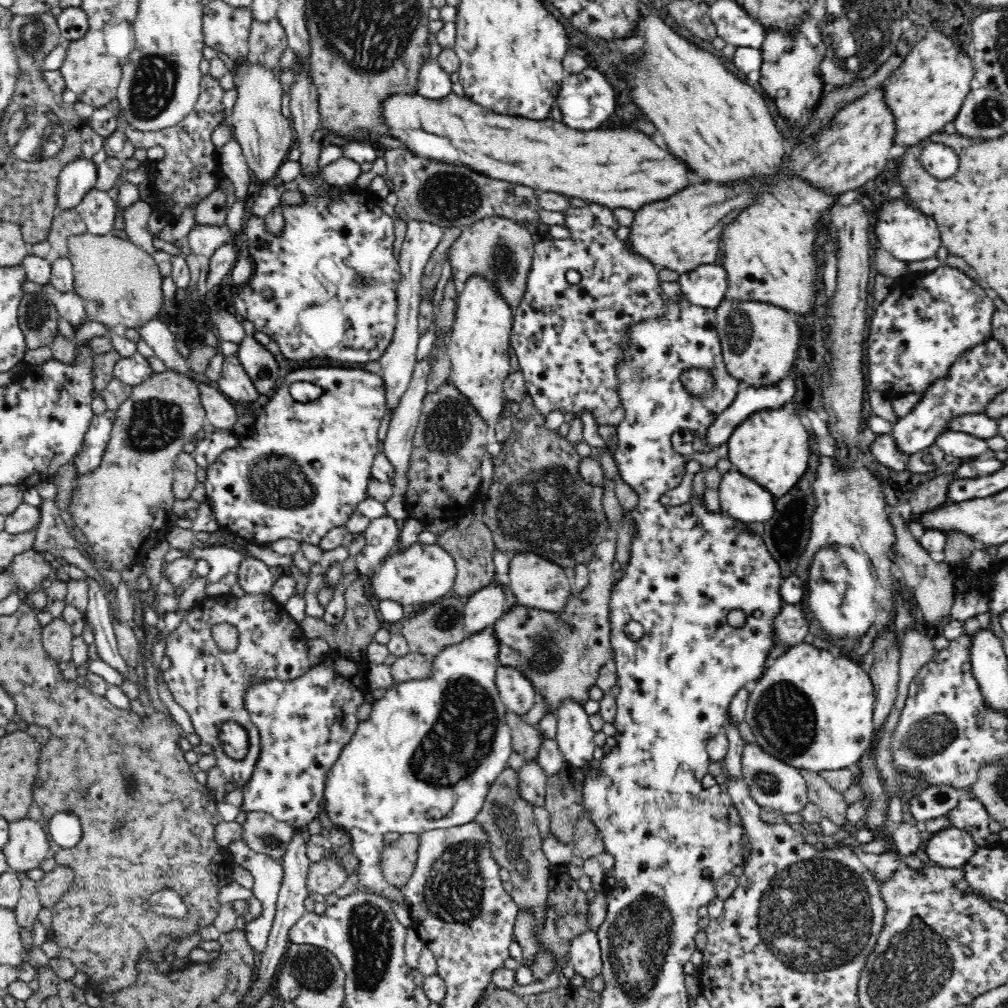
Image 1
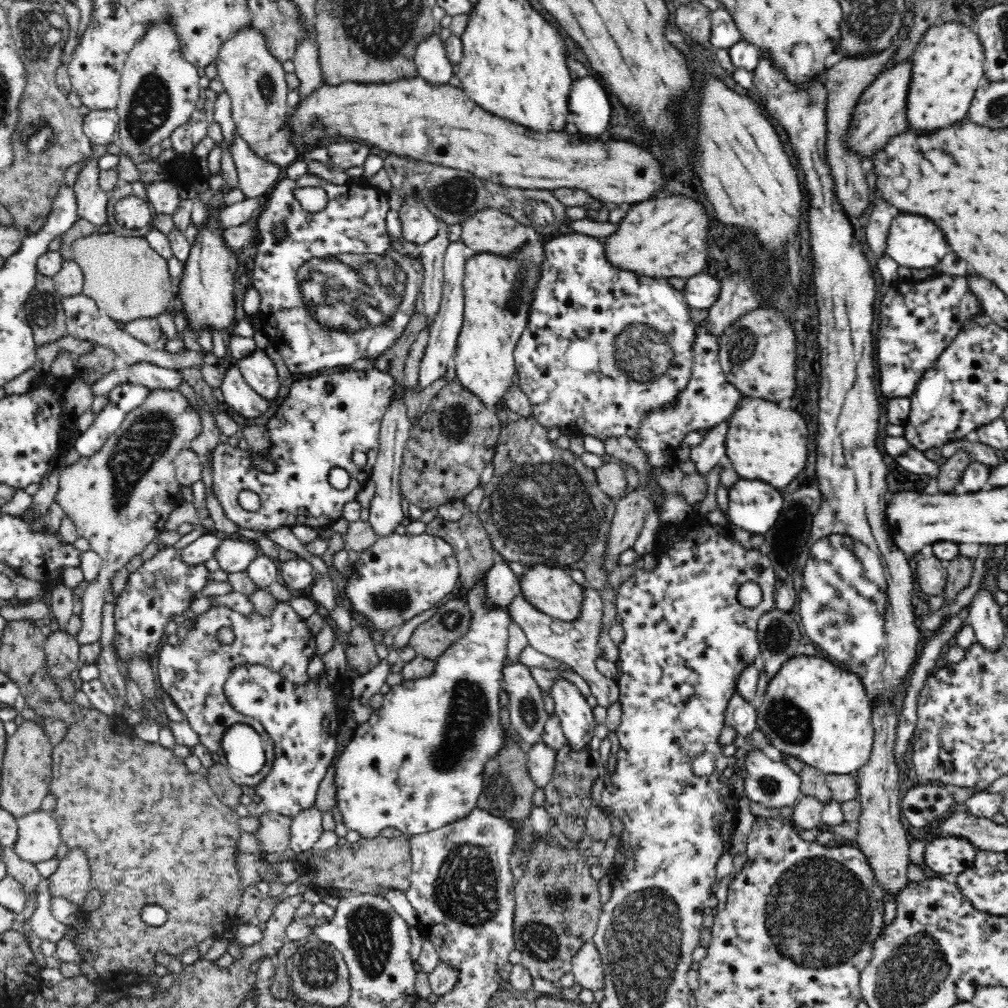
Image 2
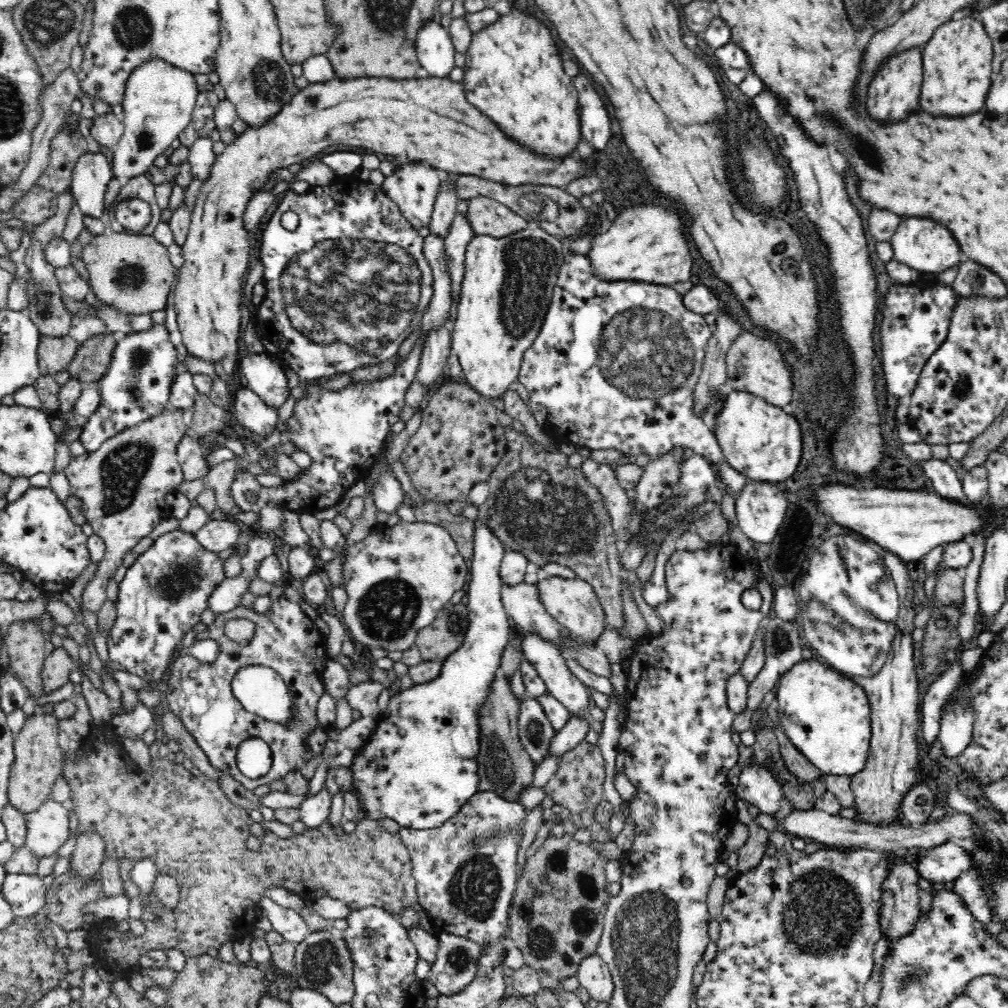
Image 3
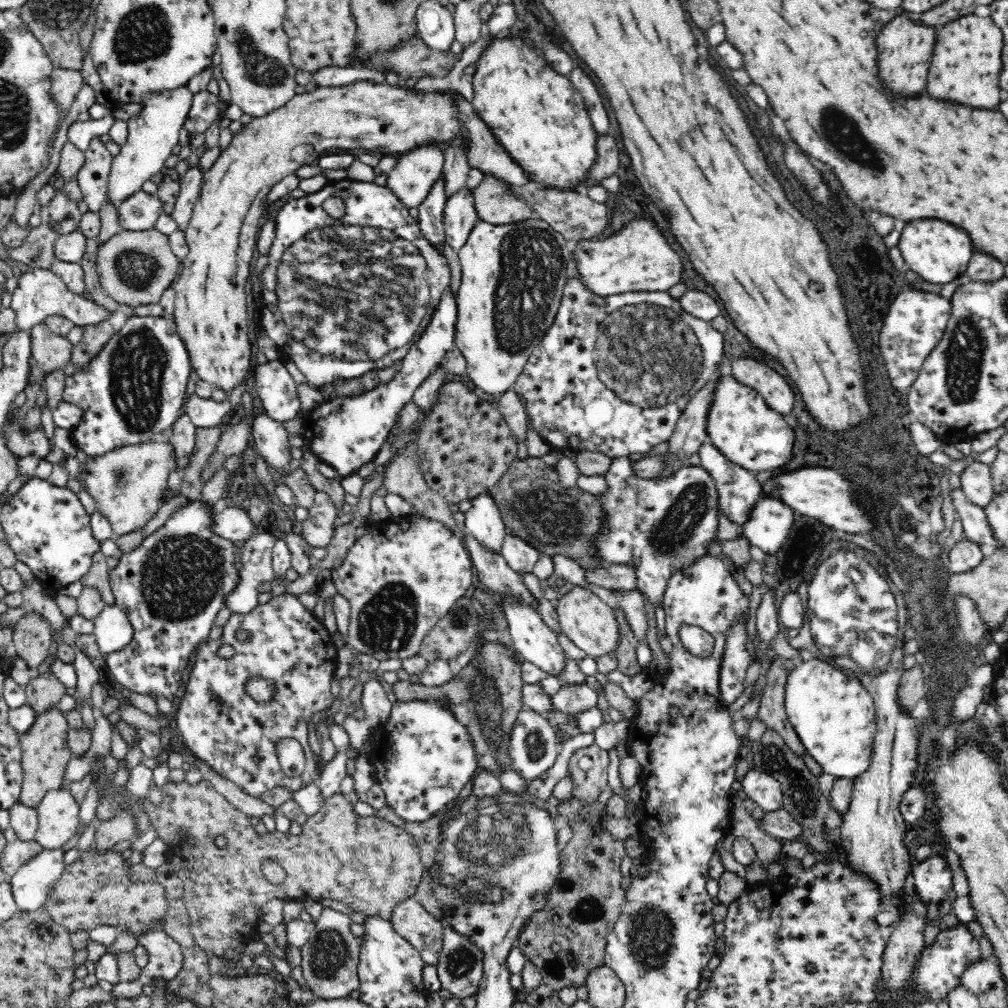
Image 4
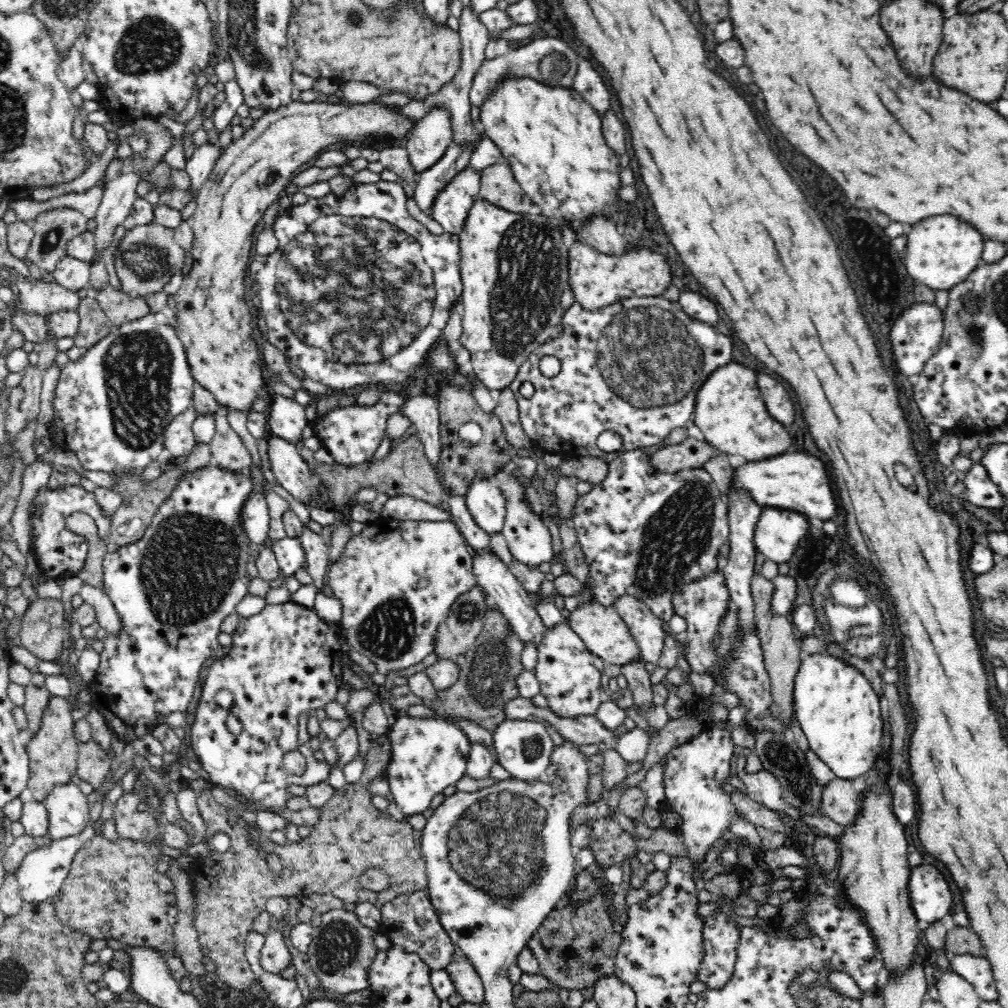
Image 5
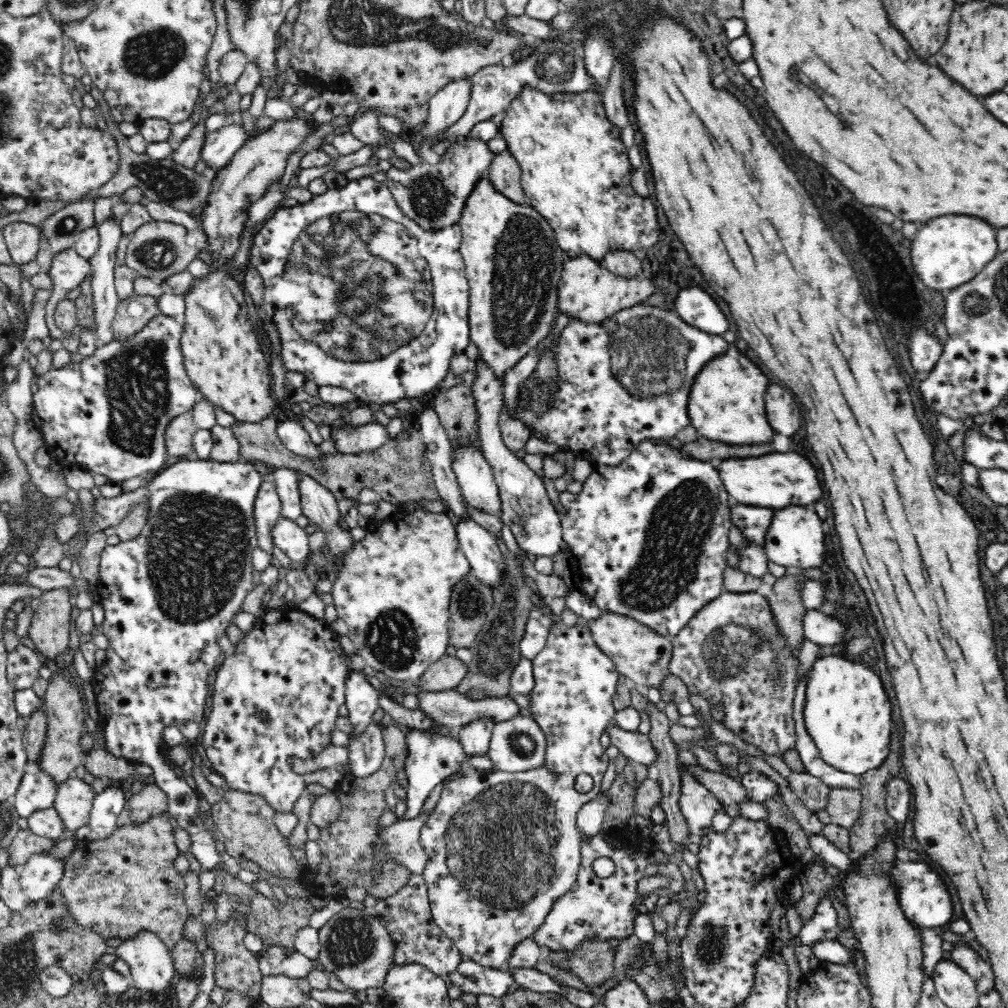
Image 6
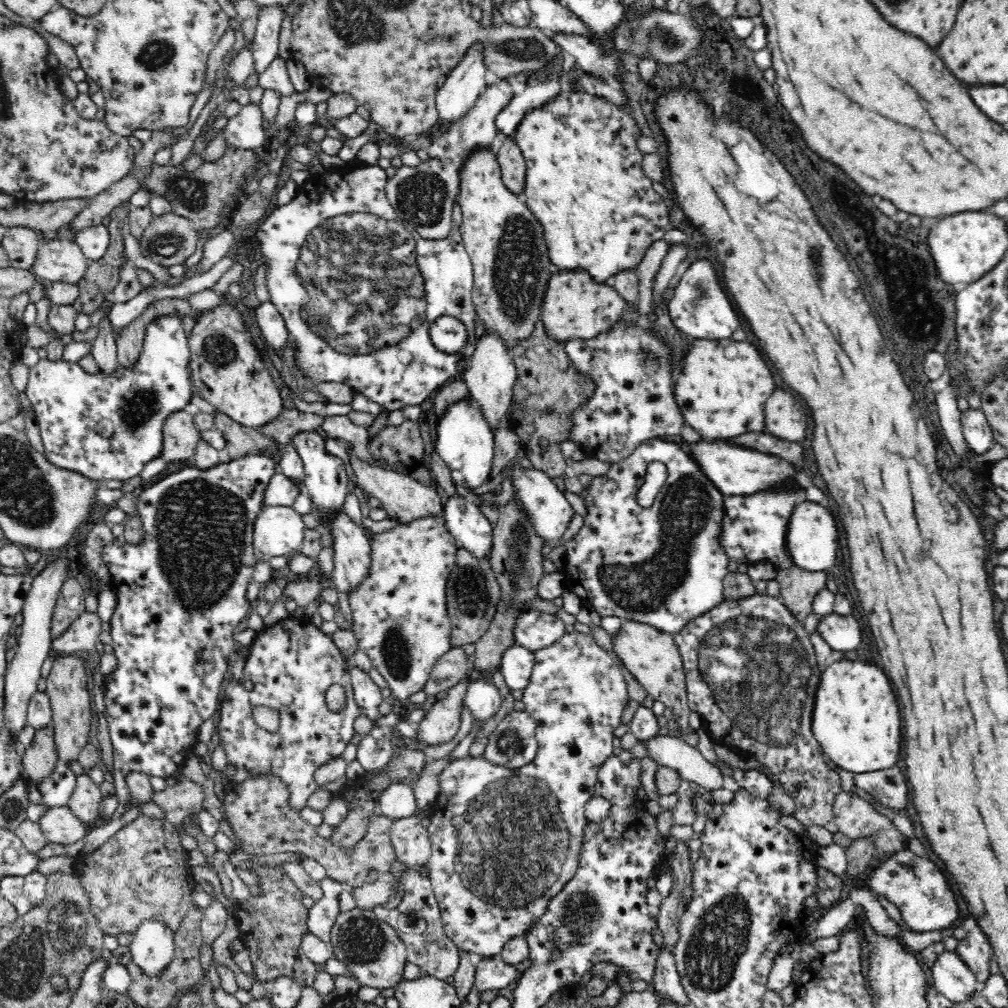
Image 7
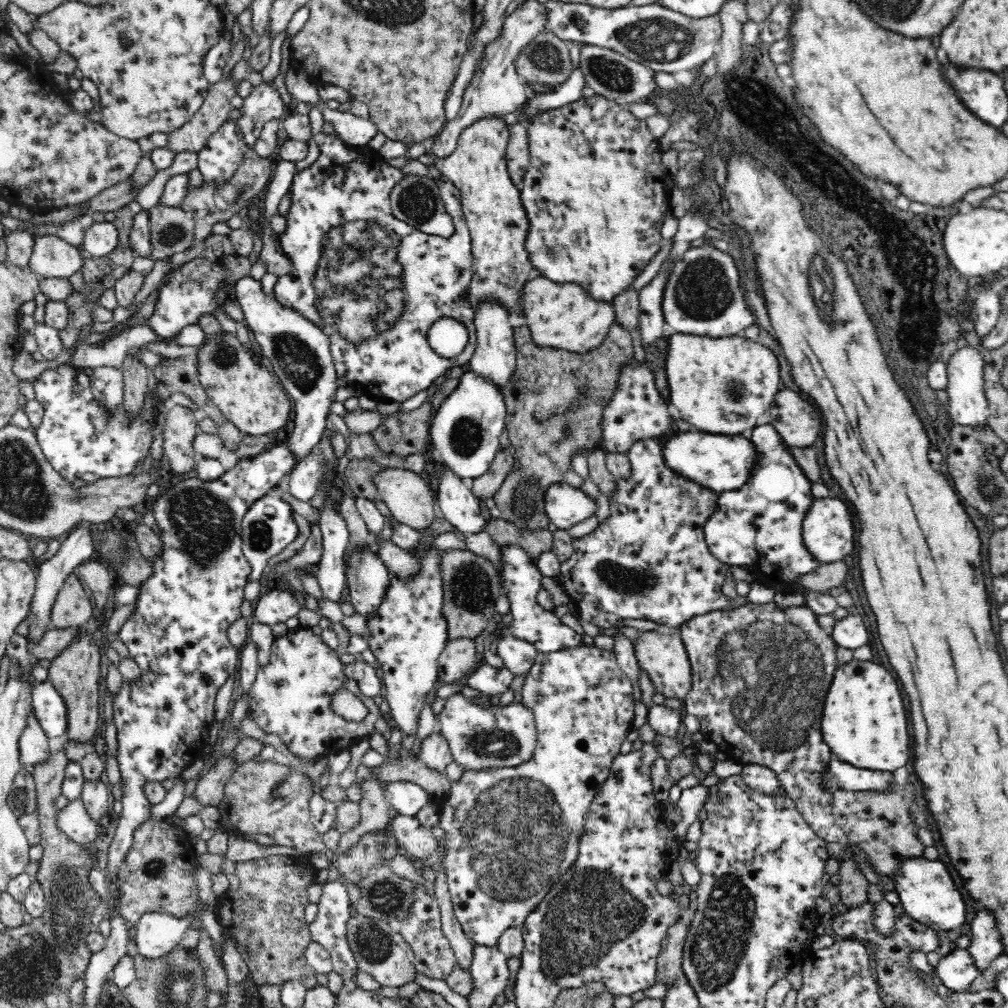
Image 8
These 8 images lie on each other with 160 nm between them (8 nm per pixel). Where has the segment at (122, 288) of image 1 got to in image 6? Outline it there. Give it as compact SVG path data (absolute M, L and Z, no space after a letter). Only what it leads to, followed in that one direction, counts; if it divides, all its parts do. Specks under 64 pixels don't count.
M154 220L139 226L130 234L125 266L134 270L137 278L146 278L157 284L162 284L169 277L184 272L201 254L197 248L190 248L186 244L188 229L188 226Z

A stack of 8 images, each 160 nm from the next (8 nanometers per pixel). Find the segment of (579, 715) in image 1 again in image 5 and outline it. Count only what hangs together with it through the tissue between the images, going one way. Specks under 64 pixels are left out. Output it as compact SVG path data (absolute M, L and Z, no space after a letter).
M473 552L473 573L476 575L477 584L490 598L490 602L494 604L496 610L504 615L506 622L508 622L508 627L512 629L512 633L516 634L516 637L524 645L532 643L532 645L536 645L536 648L538 648L543 643L548 628L540 614L538 614L531 595L506 568L506 564L497 555Z

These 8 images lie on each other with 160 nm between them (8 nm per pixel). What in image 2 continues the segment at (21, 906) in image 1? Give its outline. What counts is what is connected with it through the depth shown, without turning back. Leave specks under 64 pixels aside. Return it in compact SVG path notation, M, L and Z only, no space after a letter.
M4 847L3 859L6 863L7 875L12 876L20 885L23 886L26 898L38 894L36 891L42 877L35 868L35 864L30 864L27 860L22 860L12 847Z

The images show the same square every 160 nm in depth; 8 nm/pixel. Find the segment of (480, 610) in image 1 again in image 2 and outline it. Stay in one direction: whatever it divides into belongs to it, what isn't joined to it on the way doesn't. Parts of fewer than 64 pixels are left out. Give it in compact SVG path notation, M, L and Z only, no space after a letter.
M508 562L492 565L484 578L484 600L486 607L506 609L516 595L520 595L518 577L512 573Z

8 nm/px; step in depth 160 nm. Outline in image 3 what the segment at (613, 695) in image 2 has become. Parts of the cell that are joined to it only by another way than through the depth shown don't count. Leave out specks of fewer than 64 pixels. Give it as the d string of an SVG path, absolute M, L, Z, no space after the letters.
M526 582L517 585L501 586L501 601L508 616L527 633L554 643L562 655L567 656L565 644L570 641L570 647L597 647L596 640L583 640L564 628L545 608L538 597L536 584Z

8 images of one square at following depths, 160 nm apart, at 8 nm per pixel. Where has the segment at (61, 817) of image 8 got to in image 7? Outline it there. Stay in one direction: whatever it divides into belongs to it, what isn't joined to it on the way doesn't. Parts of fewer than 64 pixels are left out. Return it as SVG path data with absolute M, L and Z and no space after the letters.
M66 806L47 809L37 823L48 842L56 844L74 844L89 831L89 825L74 817Z

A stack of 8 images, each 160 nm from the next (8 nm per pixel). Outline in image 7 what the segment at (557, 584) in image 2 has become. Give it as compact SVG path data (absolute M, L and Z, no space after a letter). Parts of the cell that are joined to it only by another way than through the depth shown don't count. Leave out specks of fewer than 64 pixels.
M624 619L618 630L610 634L612 652L644 687L654 700L660 700L673 713L673 722L678 725L683 736L694 736L695 730L688 723L689 707L686 696L686 679L681 654L673 635L662 632L649 624Z

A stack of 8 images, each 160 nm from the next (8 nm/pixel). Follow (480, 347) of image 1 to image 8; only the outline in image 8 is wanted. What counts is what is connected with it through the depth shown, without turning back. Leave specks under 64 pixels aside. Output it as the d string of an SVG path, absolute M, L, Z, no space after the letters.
M486 117L485 119L472 123L472 126L469 126L465 131L462 131L462 134L459 136L457 142L457 147L450 156L447 156L446 158L438 158L438 156L434 156L434 152L432 152L432 150L426 151L425 154L433 159L433 163L442 174L442 178L454 183L454 186L460 189L462 213L464 213L464 221L466 221L466 227L468 227L468 232L470 233L471 253L473 257L472 271L474 272L474 274L473 280L470 284L470 295L476 301L476 304L482 304L482 302L498 302L501 306L504 306L505 310L509 311L509 314L514 312L514 314L518 315L519 317L526 317L526 313L524 313L523 308L524 305L522 305L522 298L524 298L524 288L528 286L528 282L530 282L530 279L534 278L534 276L540 277L540 271L536 271L536 269L534 269L534 265L532 265L532 261L530 261L530 253L528 253L528 250L526 248L530 223L523 202L521 201L519 187L512 183L512 179L510 179L510 175L508 175L505 155L506 144L508 144L508 136L509 127L506 126L502 117L496 117L495 119L494 117L492 117L491 119L490 117Z

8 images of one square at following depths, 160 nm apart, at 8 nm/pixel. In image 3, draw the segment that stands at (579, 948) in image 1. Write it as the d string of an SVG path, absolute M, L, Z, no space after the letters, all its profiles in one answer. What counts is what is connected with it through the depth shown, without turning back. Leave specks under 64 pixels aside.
M597 953L586 956L580 960L576 974L579 983L586 988L591 998L602 1002L610 1000L614 983L608 965L597 955Z

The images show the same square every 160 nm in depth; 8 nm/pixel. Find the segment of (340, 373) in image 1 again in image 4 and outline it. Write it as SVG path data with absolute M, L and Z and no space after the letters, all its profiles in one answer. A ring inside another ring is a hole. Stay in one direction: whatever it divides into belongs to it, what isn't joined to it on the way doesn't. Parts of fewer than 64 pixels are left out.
M440 177L430 189L427 199L417 209L419 210L419 227L421 233L435 250L443 254L445 242L445 226L443 214L446 200L444 193L444 177ZM451 288L444 292L434 312L429 317L428 327L414 340L406 356L398 364L394 377L385 384L364 394L348 395L326 400L314 410L302 414L304 444L319 457L322 463L329 464L335 470L331 479L341 482L344 478L356 474L357 470L374 459L382 444L393 428L400 425L402 406L413 400L414 392L424 383L436 366L445 360L446 352L455 347L457 303Z

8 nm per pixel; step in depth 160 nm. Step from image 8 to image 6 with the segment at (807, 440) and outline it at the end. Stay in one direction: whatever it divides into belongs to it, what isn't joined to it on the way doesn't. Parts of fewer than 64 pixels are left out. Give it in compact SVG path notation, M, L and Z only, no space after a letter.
M769 384L766 392L766 414L778 434L792 436L802 426L802 413L795 396L778 384Z

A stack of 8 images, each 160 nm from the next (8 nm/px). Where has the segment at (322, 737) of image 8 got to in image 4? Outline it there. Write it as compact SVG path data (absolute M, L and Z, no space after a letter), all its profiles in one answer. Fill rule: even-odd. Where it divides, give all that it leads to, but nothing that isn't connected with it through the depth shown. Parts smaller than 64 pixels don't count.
M288 593L272 597L265 604L259 604L246 613L232 613L218 638L200 642L196 646L175 715L176 726L182 734L184 744L196 757L200 757L214 771L236 784L249 796L260 797L277 787L298 791L301 786L312 783L319 776L316 772L318 758L309 744L309 724L316 712L328 709L335 699L330 691L330 678L338 671L337 652L332 634L324 627L323 622L298 597ZM238 628L249 632L251 637L244 642L238 641L234 635ZM226 644L234 649L230 658L218 655L218 650ZM252 676L261 676L275 682L276 698L271 703L256 703L243 694L244 682ZM283 739L296 740L303 749L305 770L300 777L288 777L282 771L275 747Z

